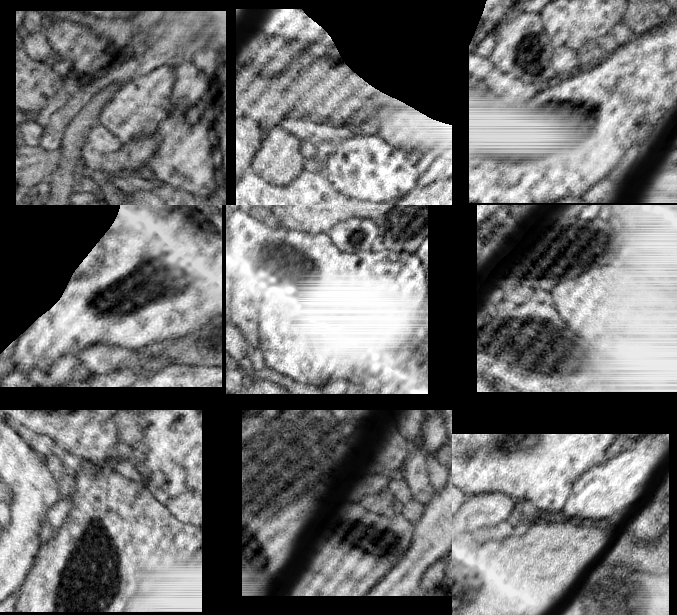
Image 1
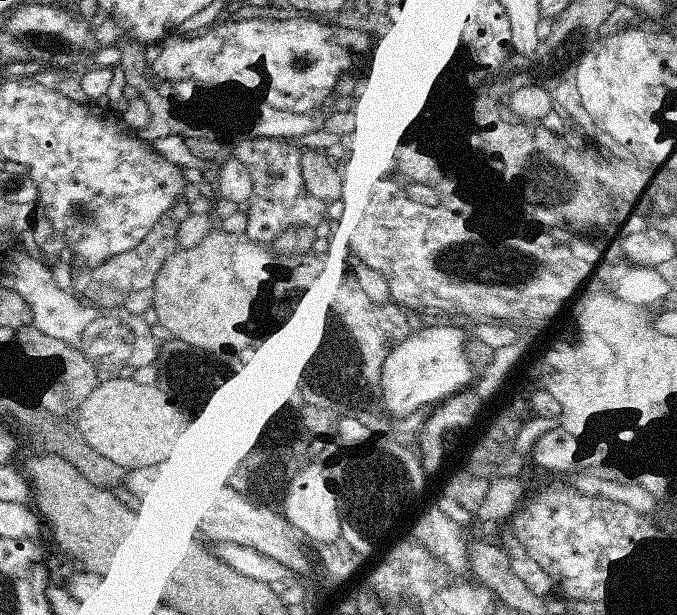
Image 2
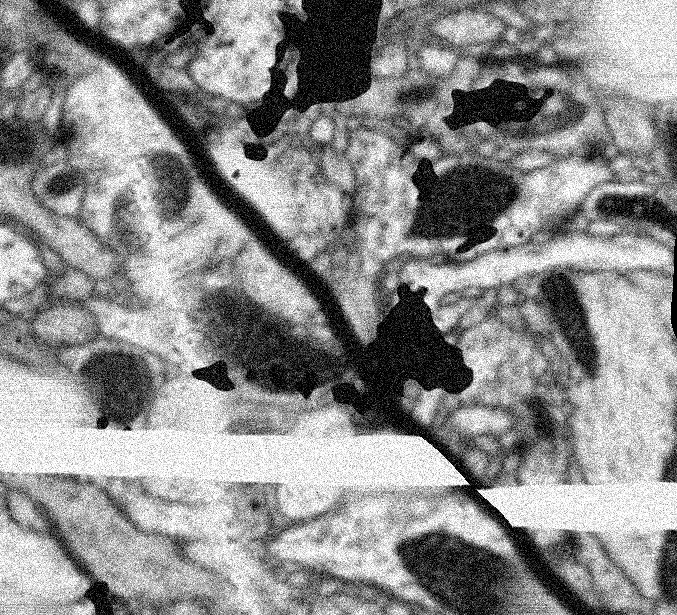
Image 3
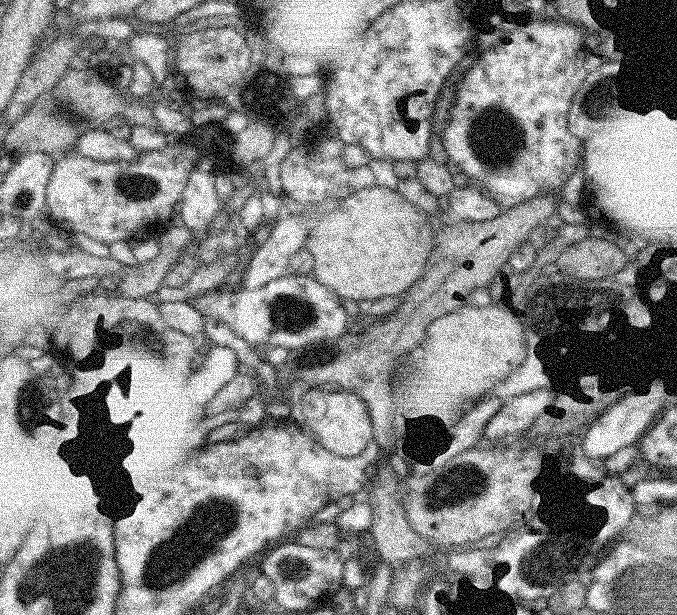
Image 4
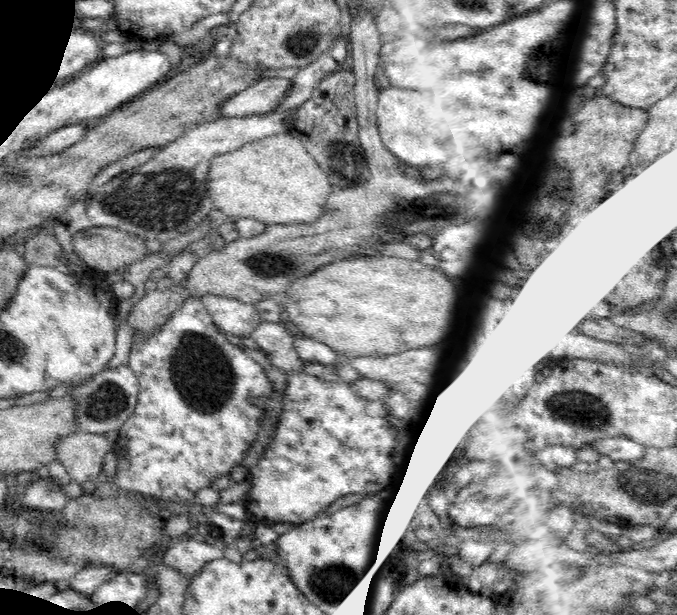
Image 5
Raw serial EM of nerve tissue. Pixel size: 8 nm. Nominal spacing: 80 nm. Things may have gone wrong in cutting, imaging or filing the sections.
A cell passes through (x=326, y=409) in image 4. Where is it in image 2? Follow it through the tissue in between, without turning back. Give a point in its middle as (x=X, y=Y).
(x=312, y=506)

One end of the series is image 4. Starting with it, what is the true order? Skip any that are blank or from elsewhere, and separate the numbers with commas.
4, 5, 3, 1, 2

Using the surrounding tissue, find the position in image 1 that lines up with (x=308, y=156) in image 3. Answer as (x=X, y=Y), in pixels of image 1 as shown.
(x=22, y=104)

